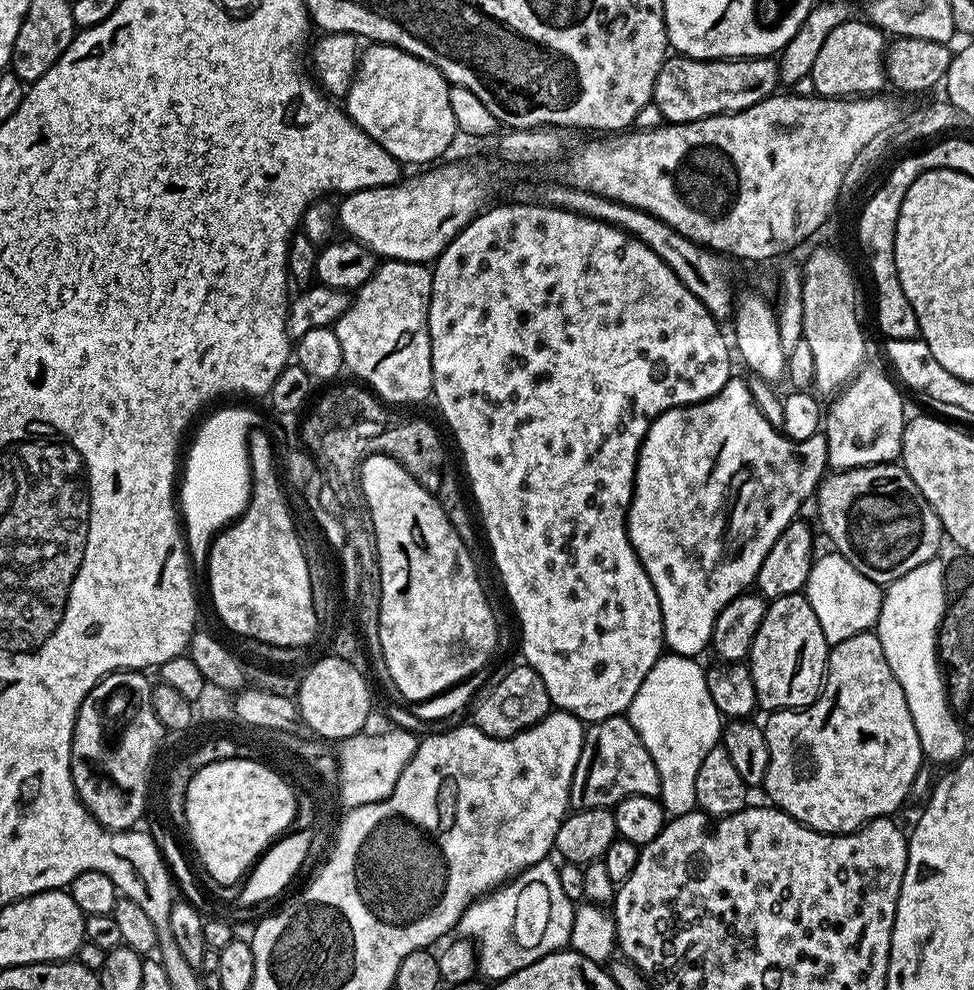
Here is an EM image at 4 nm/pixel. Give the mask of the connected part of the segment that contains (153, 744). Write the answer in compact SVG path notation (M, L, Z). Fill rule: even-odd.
M140 670L111 672L108 676L103 676L94 690L86 694L76 716L76 729L72 735L72 781L88 813L104 828L128 830L139 825L136 823L148 800L148 771L152 768L152 759L156 756L160 739L166 736L166 730L154 714L153 681L144 676L147 675Z

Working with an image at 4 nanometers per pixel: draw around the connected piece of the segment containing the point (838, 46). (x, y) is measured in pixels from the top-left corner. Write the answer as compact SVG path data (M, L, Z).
M849 18L842 22L842 26L834 26L834 30L826 34L826 42L822 42L818 58L814 58L810 77L811 91L818 96L833 98L855 98L879 93L883 89L880 87L886 84L885 55L885 33L867 19Z

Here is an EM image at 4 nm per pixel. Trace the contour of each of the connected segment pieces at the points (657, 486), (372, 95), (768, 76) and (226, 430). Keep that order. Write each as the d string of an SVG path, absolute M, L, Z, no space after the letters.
M733 378L726 382L726 386L722 386L722 390L718 390L718 394L714 394L714 398L702 401L701 404L687 404L681 408L671 408L666 410L662 415L657 416L648 426L648 432L644 436L644 441L640 447L640 453L636 455L636 484L632 488L632 501L628 507L628 541L632 544L633 550L638 554L638 558L642 562L642 566L646 570L646 574L650 578L650 582L654 586L654 590L658 594L658 606L662 606L662 626L664 627L664 642L669 653L678 656L690 656L693 658L699 657L700 651L703 648L707 649L712 642L712 631L714 630L714 622L718 618L718 614L734 599L734 597L740 595L755 581L758 570L762 566L762 562L766 558L766 554L770 554L770 546L774 546L774 542L778 542L778 534L782 534L782 530L786 530L786 526L791 524L793 520L797 519L800 507L804 503L813 499L814 493L817 491L817 485L826 475L826 469L828 468L828 439L823 434L817 434L810 438L806 438L805 441L796 443L793 440L788 439L787 436L781 434L774 426L770 426L770 422L766 422L766 418L762 418L762 414L758 410L758 406L754 402L754 398L750 394L748 389L748 383L745 379L739 380L739 378Z
M372 42L360 53L356 75L342 104L350 119L401 165L428 166L458 139L454 110L450 110L449 87L430 62L395 44Z
M672 54L665 59L662 70L658 70L652 103L658 106L667 123L685 124L707 116L741 112L773 95L777 88L778 64L772 58L695 60Z
M224 408L210 415L199 428L189 450L178 486L178 506L184 525L185 543L191 563L200 568L207 565L208 550L215 536L223 531L248 507L251 496L251 464L248 458L248 435L257 425L257 416L246 408Z

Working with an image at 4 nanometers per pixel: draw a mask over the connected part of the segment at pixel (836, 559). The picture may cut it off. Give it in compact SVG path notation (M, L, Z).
M829 552L813 561L804 587L804 595L822 626L828 644L834 645L860 632L871 631L881 614L883 589L866 578L843 555Z

